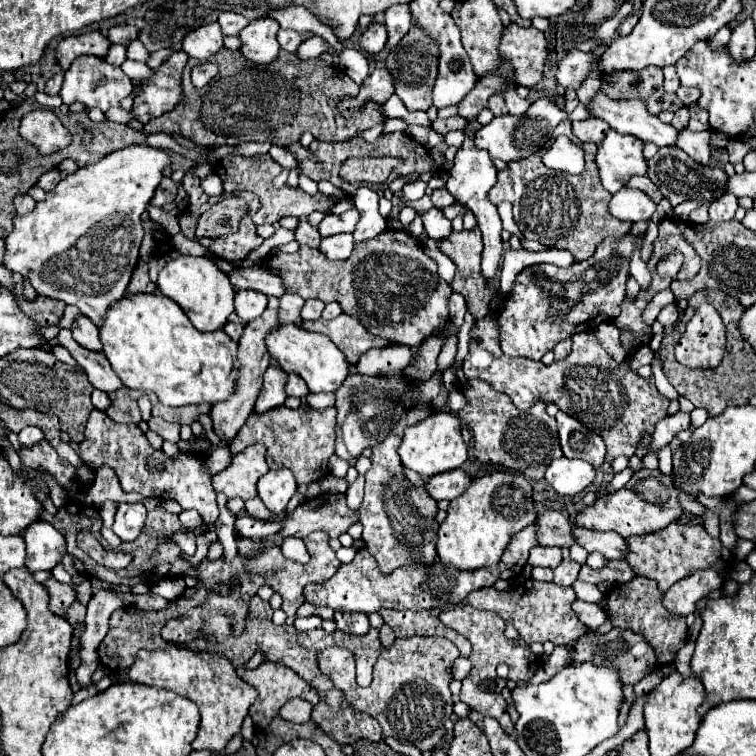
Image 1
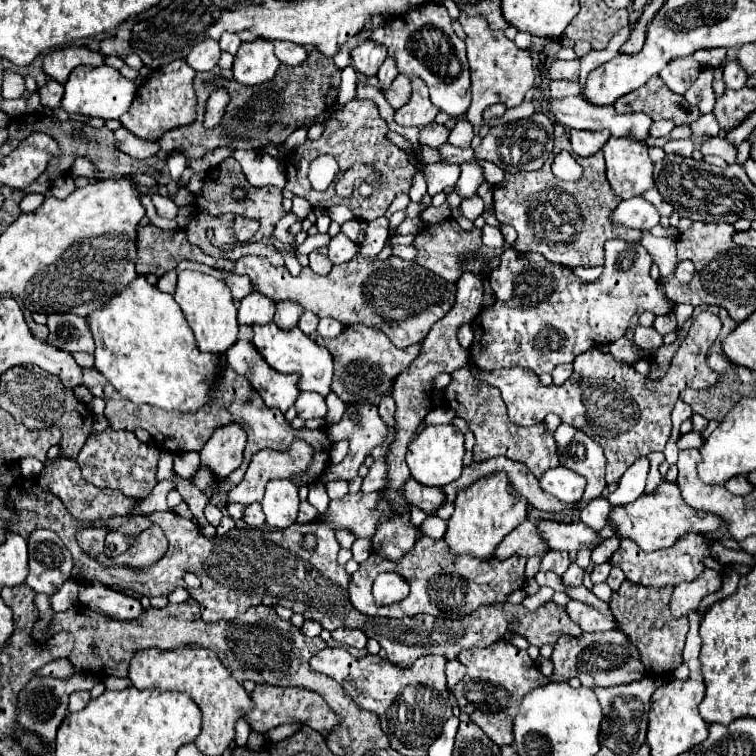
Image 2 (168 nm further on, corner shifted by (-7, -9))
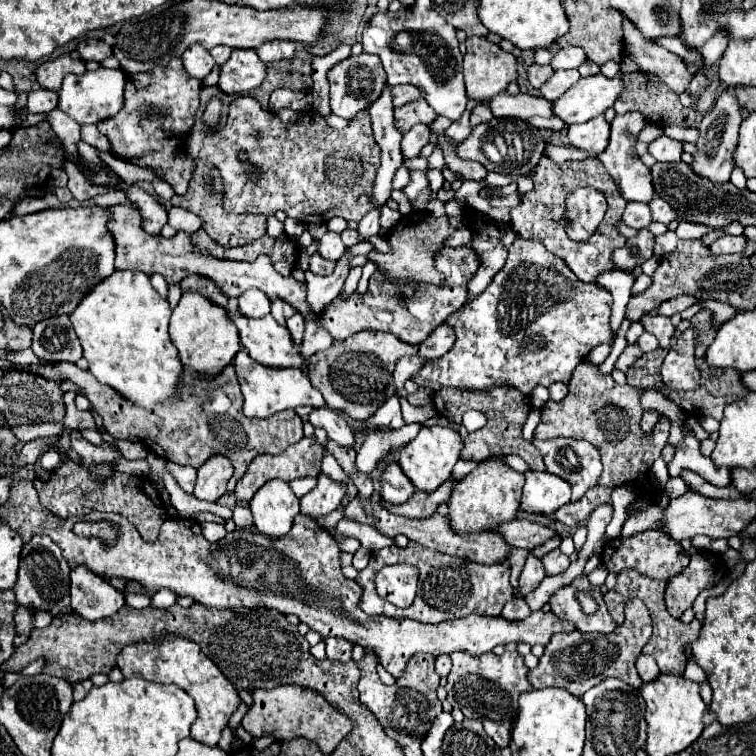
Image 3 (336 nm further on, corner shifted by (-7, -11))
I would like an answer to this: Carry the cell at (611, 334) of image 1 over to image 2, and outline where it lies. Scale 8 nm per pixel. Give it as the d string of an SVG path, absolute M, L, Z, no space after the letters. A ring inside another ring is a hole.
M625 337L609 343L609 353L611 353L617 361L623 361L623 363L627 363L627 365L633 365L635 361L639 361L639 359L643 357L643 351L641 351L637 345L633 345L629 339L625 339Z

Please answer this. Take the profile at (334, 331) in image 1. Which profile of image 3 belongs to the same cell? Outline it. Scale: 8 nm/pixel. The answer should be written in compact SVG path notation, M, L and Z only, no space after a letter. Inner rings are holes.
M439 325L423 343L409 345L391 333L363 331L345 341L335 341L327 351L319 351L311 359L311 383L321 391L329 409L343 409L351 419L365 421L371 417L389 397L397 393L393 383L393 369L399 357L417 355L427 361L443 357L453 347L453 329L449 325Z

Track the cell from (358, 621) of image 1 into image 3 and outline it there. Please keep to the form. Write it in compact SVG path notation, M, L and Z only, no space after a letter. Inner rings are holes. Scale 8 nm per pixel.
M327 637L327 639L325 639L325 645L327 645L327 659L331 659L331 661L341 661L341 663L351 661L353 643L349 643L349 641L345 641L345 639Z

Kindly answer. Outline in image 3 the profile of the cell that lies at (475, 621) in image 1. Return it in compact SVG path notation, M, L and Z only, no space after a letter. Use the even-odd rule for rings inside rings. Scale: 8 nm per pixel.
M505 651L501 657L493 653L483 653L473 657L469 653L451 653L453 667L447 677L447 701L453 707L459 707L465 717L477 719L483 723L487 735L497 743L499 749L509 745L509 731L517 719L517 699L521 693L531 691L527 681L527 667L523 655L517 651Z

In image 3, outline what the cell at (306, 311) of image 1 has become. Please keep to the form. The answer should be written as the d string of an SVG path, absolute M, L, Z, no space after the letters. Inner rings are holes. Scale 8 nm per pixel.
M295 313L291 319L287 319L287 329L291 333L291 339L295 343L295 347L301 345L301 339L303 339L303 331L305 331L305 319L301 313Z

